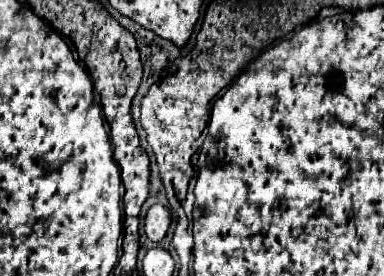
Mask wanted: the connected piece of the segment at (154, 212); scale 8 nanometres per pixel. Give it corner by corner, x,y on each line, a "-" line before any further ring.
152,205
148,209
146,227
144,227
148,239
154,241
154,243
158,243
160,239
164,239
168,227
170,227
170,211
164,205

